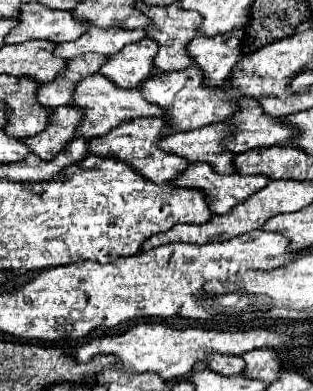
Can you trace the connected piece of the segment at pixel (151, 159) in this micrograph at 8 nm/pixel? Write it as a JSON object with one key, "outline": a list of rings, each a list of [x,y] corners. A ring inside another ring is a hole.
{"outline":[[[160,117],[132,119],[132,121],[120,123],[120,127],[108,131],[106,135],[100,135],[100,137],[90,139],[88,151],[92,155],[98,155],[98,157],[124,161],[132,169],[136,169],[144,179],[162,185],[162,183],[170,183],[172,179],[176,179],[176,175],[180,175],[180,171],[184,171],[184,167],[188,167],[188,161],[186,159],[180,159],[176,155],[168,155],[168,153],[156,149],[156,141],[160,141],[164,133],[166,131],[164,131],[164,123],[160,123]]]}

